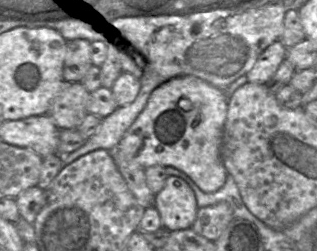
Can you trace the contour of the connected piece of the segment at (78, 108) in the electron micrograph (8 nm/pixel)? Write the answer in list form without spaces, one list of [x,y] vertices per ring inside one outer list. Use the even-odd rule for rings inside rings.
[[[63,78],[61,91],[49,111],[49,116],[59,129],[76,129],[81,124],[87,114],[89,94],[90,92],[87,91],[81,82],[65,82]]]

